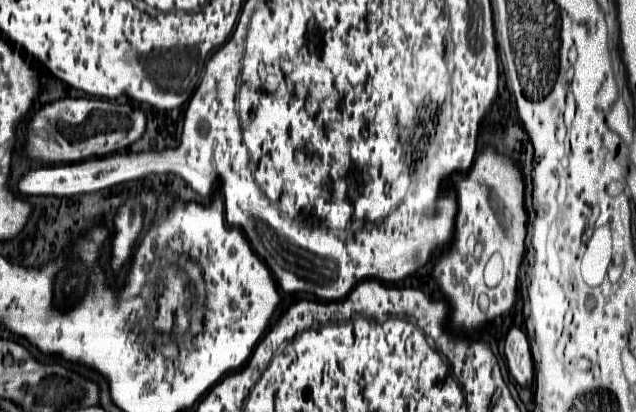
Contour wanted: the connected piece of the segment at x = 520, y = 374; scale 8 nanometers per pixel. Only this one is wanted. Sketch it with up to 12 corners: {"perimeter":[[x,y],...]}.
{"perimeter":[[526,333],[506,335],[506,361],[520,387],[532,387],[534,361]]}

